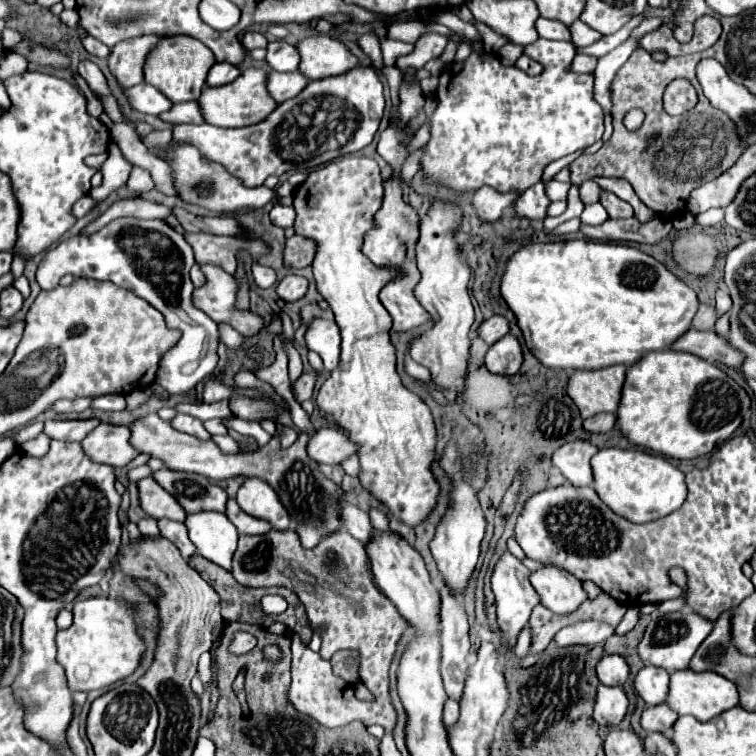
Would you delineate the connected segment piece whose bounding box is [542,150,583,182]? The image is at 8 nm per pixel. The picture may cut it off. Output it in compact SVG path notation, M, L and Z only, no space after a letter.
M579 150L577 152L574 152L573 154L570 154L568 156L565 156L563 158L560 158L556 161L551 162L544 170L542 175L542 181L548 182L553 179L553 177L564 167L569 166L575 159L577 159L579 156L581 156L583 153L583 150Z

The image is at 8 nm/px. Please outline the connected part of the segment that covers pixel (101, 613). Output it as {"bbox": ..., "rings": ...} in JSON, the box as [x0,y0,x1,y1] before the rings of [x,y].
{"bbox":[57,598,145,692],"rings":[[[89,598],[75,602],[73,624],[67,630],[57,632],[57,658],[59,664],[65,666],[67,682],[73,692],[107,688],[133,674],[145,650],[143,640],[137,636],[133,616],[135,610],[129,604],[113,598]]]}

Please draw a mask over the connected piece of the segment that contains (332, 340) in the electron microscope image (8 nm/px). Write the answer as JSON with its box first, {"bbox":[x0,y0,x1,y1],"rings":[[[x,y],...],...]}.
{"bbox":[307,320,339,372],"rings":[[[313,320],[307,334],[307,348],[323,358],[325,370],[333,372],[339,366],[339,328],[333,320]]]}

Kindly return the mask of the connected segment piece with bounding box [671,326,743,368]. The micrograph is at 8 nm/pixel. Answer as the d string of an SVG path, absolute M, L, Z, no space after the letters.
M693 326L683 336L679 336L679 340L671 344L671 348L681 352L691 352L709 362L727 364L731 368L739 368L739 362L743 360L743 354L735 352L735 348L731 348L725 342L725 338L719 338L713 330L703 332Z

